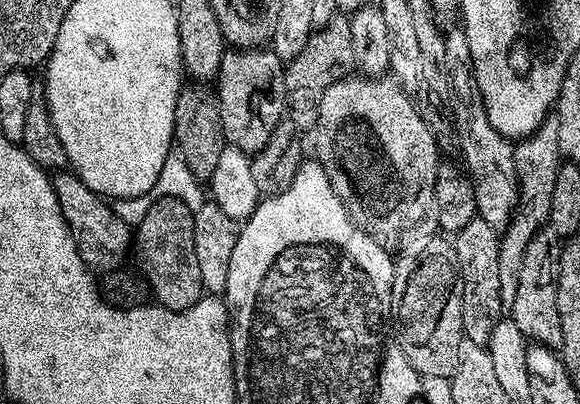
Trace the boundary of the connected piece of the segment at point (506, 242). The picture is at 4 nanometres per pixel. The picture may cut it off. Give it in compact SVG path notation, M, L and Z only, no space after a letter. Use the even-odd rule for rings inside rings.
M555 113L549 114L544 124L533 135L527 135L515 144L514 161L520 194L516 201L516 210L512 212L508 226L499 236L498 281L502 281L502 305L505 309L512 308L514 293L518 293L518 269L522 269L522 253L548 221L550 201L554 194L554 180L558 177L558 169L562 162L558 149L558 117Z

